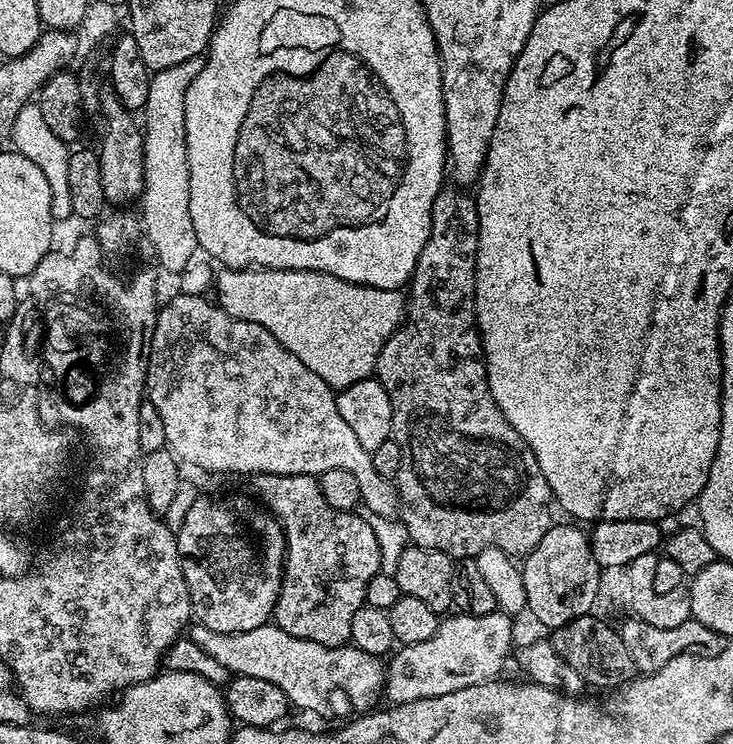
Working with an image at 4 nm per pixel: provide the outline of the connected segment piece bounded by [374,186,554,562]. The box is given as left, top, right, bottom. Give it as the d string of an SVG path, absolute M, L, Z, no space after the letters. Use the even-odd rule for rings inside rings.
M445 186L441 188L438 198L434 198L432 207L432 225L430 226L430 238L422 250L422 254L416 263L416 269L412 271L412 278L406 288L406 315L396 333L382 346L382 354L378 354L375 379L390 394L390 406L392 407L392 434L391 439L398 442L402 450L402 466L394 477L394 483L400 495L400 514L398 519L405 524L409 531L411 543L418 548L426 550L438 550L442 554L451 556L453 561L459 562L469 558L475 558L482 550L497 548L513 558L529 556L542 542L546 530L550 530L554 523L552 508L554 509L554 497L550 486L546 482L546 474L542 474L542 466L538 466L538 458L534 458L534 450L526 446L522 434L506 422L506 414L498 410L498 402L488 389L486 378L486 366L484 365L484 347L480 344L480 327L476 325L476 251L478 250L478 210L476 209L475 195L469 194L459 186Z

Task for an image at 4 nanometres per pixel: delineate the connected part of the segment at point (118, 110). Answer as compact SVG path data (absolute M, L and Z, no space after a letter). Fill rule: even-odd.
M110 88L98 96L98 110L102 112L104 120L104 134L101 144L98 144L99 169L101 171L102 190L105 201L112 206L126 206L128 202L137 201L144 190L145 180L145 142L143 127L139 124L137 117L129 111L117 95Z

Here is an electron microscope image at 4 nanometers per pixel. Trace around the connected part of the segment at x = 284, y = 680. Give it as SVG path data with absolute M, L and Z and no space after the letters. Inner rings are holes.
M274 622L245 632L211 632L202 623L197 623L195 627L191 629L190 638L202 646L210 658L222 662L229 673L272 682L282 690L293 709L309 708L312 712L320 712L328 704L328 695L340 691L348 695L356 710L368 710L377 703L376 699L381 699L384 691L386 668L381 657L371 656L357 648L331 648L322 646L322 642L294 638Z

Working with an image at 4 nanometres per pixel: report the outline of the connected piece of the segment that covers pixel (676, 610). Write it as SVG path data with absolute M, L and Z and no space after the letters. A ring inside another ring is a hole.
M659 551L642 554L626 566L610 566L600 573L597 601L617 604L628 611L629 617L650 622L650 626L682 626L692 619L690 590L692 585L688 573L670 557Z

